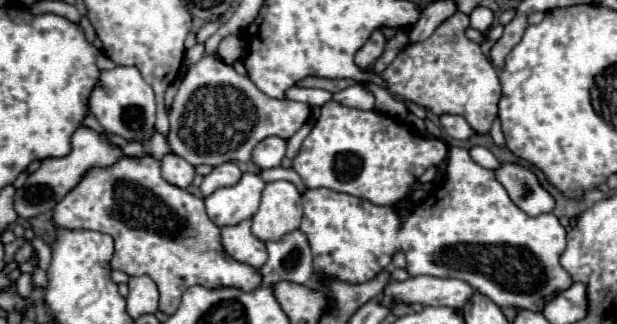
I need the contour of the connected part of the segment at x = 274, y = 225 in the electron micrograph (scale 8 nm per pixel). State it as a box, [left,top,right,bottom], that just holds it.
[253,180,301,242]

